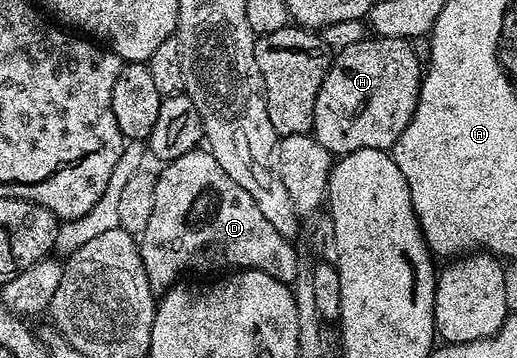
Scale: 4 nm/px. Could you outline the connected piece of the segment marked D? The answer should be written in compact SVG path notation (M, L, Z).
M198 148L187 152L183 156L179 156L174 162L166 162L160 167L157 174L157 183L155 184L155 205L151 211L151 220L147 220L147 228L139 235L139 249L141 259L143 260L143 268L147 272L147 280L151 284L154 292L164 292L171 286L178 285L180 274L185 274L188 270L225 270L221 272L236 272L238 270L258 270L259 272L267 272L267 276L275 276L282 280L292 280L296 272L297 258L299 255L298 248L293 247L294 243L290 239L284 238L279 232L275 232L275 224L271 224L271 220L263 217L263 212L259 212L259 204L255 204L255 200L251 200L251 196L247 196L247 192L243 188L239 188L239 184L235 184L235 180L231 180L231 176L227 176L227 172L223 172L223 168L219 168L219 160L215 160L215 156L210 154L208 149Z

